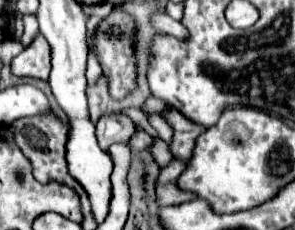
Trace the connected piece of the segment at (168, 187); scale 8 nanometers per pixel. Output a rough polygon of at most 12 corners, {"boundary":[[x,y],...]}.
{"boundary":[[184,161],[162,167],[156,179],[156,203],[180,205],[192,201],[174,187]]}

